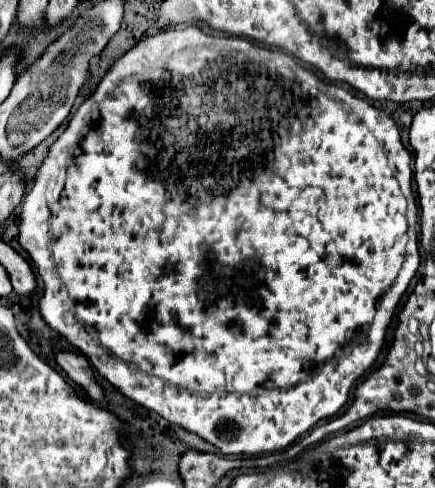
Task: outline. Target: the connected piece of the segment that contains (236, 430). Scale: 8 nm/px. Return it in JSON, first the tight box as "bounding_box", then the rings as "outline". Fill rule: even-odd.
{"bounding_box":[20,27,418,455],"outline":[[[186,27],[186,29],[166,29],[154,37],[148,37],[146,41],[140,41],[136,47],[132,47],[124,57],[120,57],[112,69],[108,71],[108,75],[100,81],[96,93],[92,97],[88,97],[82,107],[76,111],[68,129],[58,137],[55,143],[50,147],[47,157],[40,167],[40,171],[36,173],[32,187],[28,191],[28,195],[24,197],[24,205],[22,205],[22,213],[20,213],[20,245],[30,253],[32,261],[38,267],[40,277],[44,279],[44,295],[40,299],[40,313],[44,317],[44,321],[56,329],[62,337],[66,337],[70,344],[78,353],[82,353],[94,367],[96,371],[108,379],[120,393],[124,393],[126,397],[130,397],[132,401],[144,405],[146,409],[156,411],[158,415],[162,415],[166,421],[176,423],[180,427],[184,427],[186,431],[192,431],[196,435],[200,435],[202,439],[206,439],[208,443],[216,445],[222,453],[226,455],[264,455],[268,451],[280,451],[288,445],[292,445],[302,433],[306,433],[316,421],[334,415],[338,409],[342,409],[352,393],[354,383],[358,381],[358,377],[362,377],[362,373],[376,361],[380,349],[382,349],[382,341],[384,341],[384,327],[388,327],[390,319],[392,319],[392,311],[396,309],[402,293],[406,291],[410,279],[414,277],[416,269],[418,269],[418,251],[414,245],[414,237],[408,235],[408,219],[406,219],[406,211],[408,211],[408,199],[410,195],[410,179],[412,179],[412,157],[408,153],[408,149],[402,145],[400,141],[400,133],[396,123],[379,108],[374,107],[368,101],[358,99],[354,95],[350,95],[346,89],[342,89],[340,85],[332,85],[326,83],[322,79],[318,79],[318,75],[312,69],[306,69],[304,65],[300,65],[296,59],[288,57],[282,51],[272,51],[266,47],[260,47],[256,43],[250,43],[244,37],[216,37],[216,35],[206,35],[202,33],[198,27]],[[166,61],[182,61],[184,67],[164,67]],[[206,79],[226,79],[226,83],[206,83]],[[206,111],[238,111],[238,115],[206,115]],[[406,277],[406,285],[400,285],[398,281],[402,281]],[[62,283],[68,289],[70,299],[74,299],[74,307],[70,307],[70,299],[66,299],[66,291],[62,291]]]}

